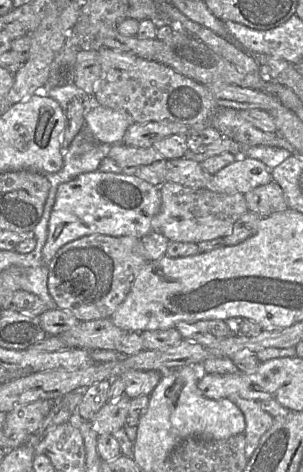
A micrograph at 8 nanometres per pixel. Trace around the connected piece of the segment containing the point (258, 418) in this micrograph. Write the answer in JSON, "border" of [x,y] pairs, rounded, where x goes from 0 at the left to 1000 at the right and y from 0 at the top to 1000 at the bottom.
{"border":[[[762,837],[752,845],[799,873],[809,890],[809,964],[832,966],[865,922],[898,903],[904,886],[868,871],[858,852]]]}

